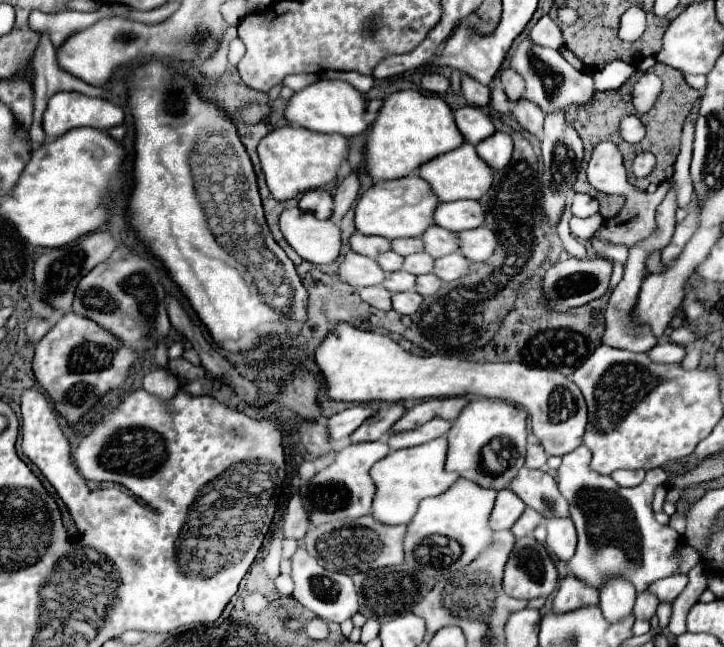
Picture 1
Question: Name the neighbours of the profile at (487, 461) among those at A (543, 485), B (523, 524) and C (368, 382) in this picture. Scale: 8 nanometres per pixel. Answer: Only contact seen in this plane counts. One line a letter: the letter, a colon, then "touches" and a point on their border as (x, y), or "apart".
A: touches (515, 476)
B: apart
C: touches (497, 398)

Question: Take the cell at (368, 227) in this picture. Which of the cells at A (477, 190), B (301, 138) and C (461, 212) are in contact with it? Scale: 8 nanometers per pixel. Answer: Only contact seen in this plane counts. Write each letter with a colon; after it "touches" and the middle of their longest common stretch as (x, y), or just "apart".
A: touches (427, 183)
B: apart
C: touches (432, 213)

